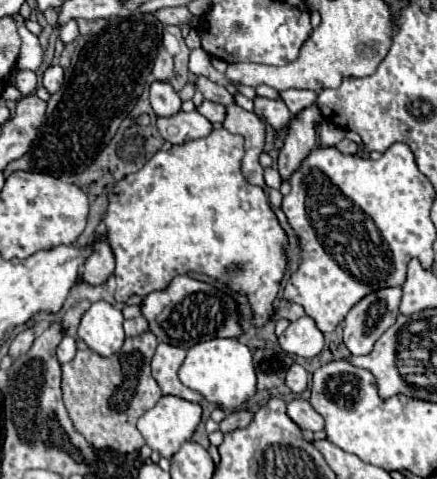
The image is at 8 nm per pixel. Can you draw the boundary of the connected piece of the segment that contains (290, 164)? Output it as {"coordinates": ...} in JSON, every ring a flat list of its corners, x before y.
{"coordinates":[[311,106,311,110,303,110,303,114,299,114,291,120,285,144,279,152,279,174,281,174,283,182,287,182,291,178,291,174,301,166,301,162,315,148,315,144,317,144,315,124,321,120,323,120,323,116,317,106]]}

